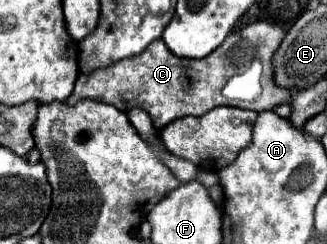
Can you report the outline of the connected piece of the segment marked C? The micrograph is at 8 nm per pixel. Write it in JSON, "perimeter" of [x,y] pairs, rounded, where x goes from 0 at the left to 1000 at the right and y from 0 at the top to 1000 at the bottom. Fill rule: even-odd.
{"perimeter":[[[780,86],[761,94],[755,111],[706,135],[645,234],[627,234],[621,250],[560,250],[554,234],[535,234],[517,217],[511,184],[486,160],[462,176],[437,217],[413,234],[388,234],[382,250],[352,250],[352,266],[297,283],[284,299],[254,299],[242,307],[229,365],[217,398],[199,414],[211,430],[242,422],[248,406],[284,406],[284,414],[321,414],[333,430],[352,430],[370,455],[394,455],[407,439],[443,447],[462,488],[474,529],[498,529],[523,496],[572,471],[627,471],[633,455],[670,439],[670,430],[706,430],[706,439],[737,439],[737,447],[768,447],[768,455],[817,455],[835,447],[841,430],[859,430],[890,406],[896,373],[865,365],[841,340],[835,324],[835,225],[853,201],[865,152],[878,127],[829,86]],[[774,250],[798,250],[810,275],[810,348],[792,398],[768,422],[755,414],[719,414],[694,406],[676,389],[676,365],[688,340],[719,307],[743,299]],[[572,340],[572,357],[566,357]]]}

